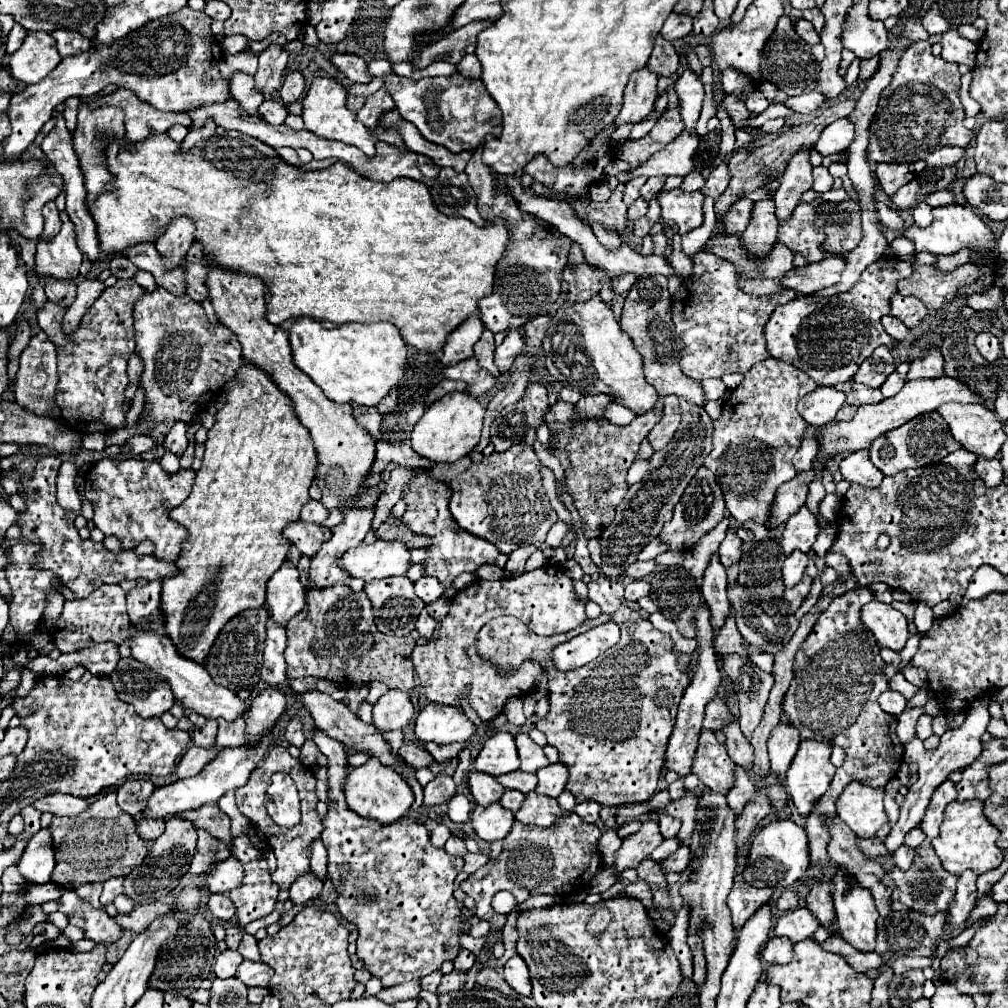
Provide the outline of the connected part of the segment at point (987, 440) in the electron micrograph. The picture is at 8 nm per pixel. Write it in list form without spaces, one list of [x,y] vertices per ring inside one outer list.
[[[945,403],[937,411],[949,423],[953,437],[975,455],[995,457],[1007,439],[1003,423],[981,403]]]

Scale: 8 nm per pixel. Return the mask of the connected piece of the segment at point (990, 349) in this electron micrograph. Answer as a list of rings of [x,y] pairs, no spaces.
[[[979,333],[975,345],[987,361],[997,361],[997,357],[1001,355],[1001,343],[993,333]]]

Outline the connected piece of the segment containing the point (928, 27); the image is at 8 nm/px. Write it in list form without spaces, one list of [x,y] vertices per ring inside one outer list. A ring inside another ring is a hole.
[[[935,5],[925,13],[925,17],[921,19],[921,23],[923,23],[923,29],[927,33],[943,33],[949,27],[949,23],[941,17],[941,13],[939,13],[939,9]]]

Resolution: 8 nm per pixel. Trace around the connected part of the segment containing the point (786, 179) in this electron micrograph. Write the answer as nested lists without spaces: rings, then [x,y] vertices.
[[[801,151],[799,155],[793,155],[787,171],[783,175],[783,181],[779,189],[773,195],[775,207],[777,207],[777,219],[779,223],[785,223],[791,219],[793,209],[799,205],[799,199],[805,191],[813,187],[813,177],[811,177],[811,163],[809,163],[809,151]]]

